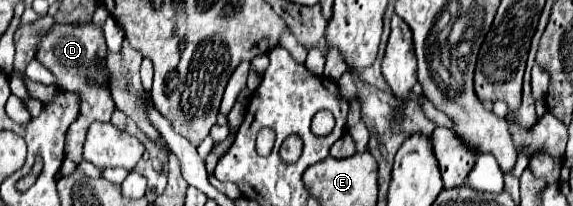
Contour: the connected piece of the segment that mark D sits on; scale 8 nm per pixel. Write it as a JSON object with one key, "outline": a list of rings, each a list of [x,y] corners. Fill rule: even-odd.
{"outline":[[[59,24],[53,26],[39,42],[37,46],[37,56],[35,56],[57,80],[57,86],[61,90],[67,92],[75,92],[81,100],[81,116],[73,122],[65,139],[65,156],[69,160],[73,160],[75,164],[79,164],[81,158],[81,148],[87,134],[87,126],[93,120],[101,120],[101,122],[109,122],[111,114],[115,110],[115,102],[111,98],[111,90],[105,84],[97,82],[97,72],[99,66],[103,66],[105,58],[107,58],[107,44],[103,38],[103,32],[99,28],[95,28],[93,24],[83,24],[83,26],[69,26],[69,24]]]}

